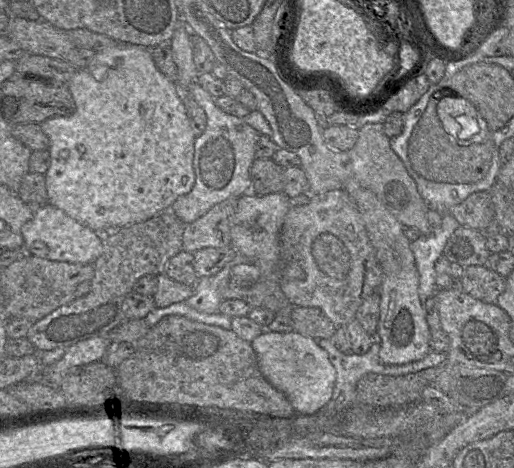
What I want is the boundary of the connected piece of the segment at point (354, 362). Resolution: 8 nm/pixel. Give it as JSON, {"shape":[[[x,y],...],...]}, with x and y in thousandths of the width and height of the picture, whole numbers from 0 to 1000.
{"shape":[[[615,724],[617,735],[638,754],[638,763],[654,791],[654,812],[648,831],[648,842],[640,859],[626,870],[625,878],[630,887],[654,887],[667,882],[679,870],[693,861],[693,823],[695,816],[714,797],[732,797],[755,803],[780,803],[800,797],[811,797],[825,788],[850,784],[864,776],[870,767],[868,754],[852,754],[839,750],[821,769],[798,774],[784,780],[749,780],[737,763],[739,731],[726,729],[718,748],[706,759],[669,756],[660,750],[642,724]]]}

